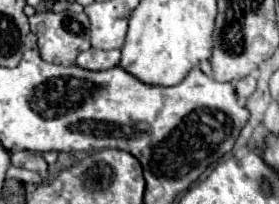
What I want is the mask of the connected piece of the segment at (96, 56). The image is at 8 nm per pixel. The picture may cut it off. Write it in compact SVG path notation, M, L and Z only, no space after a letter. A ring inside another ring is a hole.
M90 49L90 51L82 51L76 59L76 65L82 69L90 69L90 71L106 71L116 67L120 61L120 51L118 49L110 49L110 51L102 51L102 49Z

